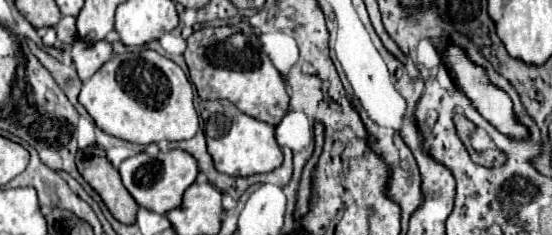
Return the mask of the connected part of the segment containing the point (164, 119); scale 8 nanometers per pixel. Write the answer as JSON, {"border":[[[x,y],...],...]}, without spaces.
{"border":[[[134,50],[112,56],[86,80],[78,102],[106,134],[132,144],[152,144],[160,140],[188,140],[198,132],[200,120],[192,96],[192,84],[178,64],[154,50]]]}

